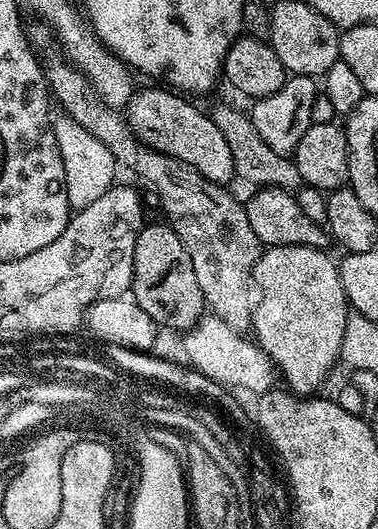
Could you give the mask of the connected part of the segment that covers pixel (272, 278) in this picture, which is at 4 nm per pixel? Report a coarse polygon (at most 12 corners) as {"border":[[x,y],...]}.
{"border":[[268,246],[255,343],[295,395],[340,360],[350,313],[324,248]]}

